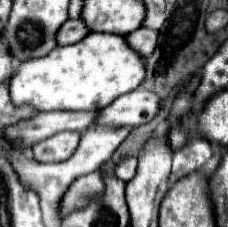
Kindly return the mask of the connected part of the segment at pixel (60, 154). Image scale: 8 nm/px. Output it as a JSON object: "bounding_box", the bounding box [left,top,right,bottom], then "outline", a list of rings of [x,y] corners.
{"bounding_box":[33,132,79,162],"outline":[[[61,132],[55,134],[53,138],[41,140],[33,146],[33,156],[39,162],[61,162],[67,160],[75,148],[79,146],[79,132]]]}

